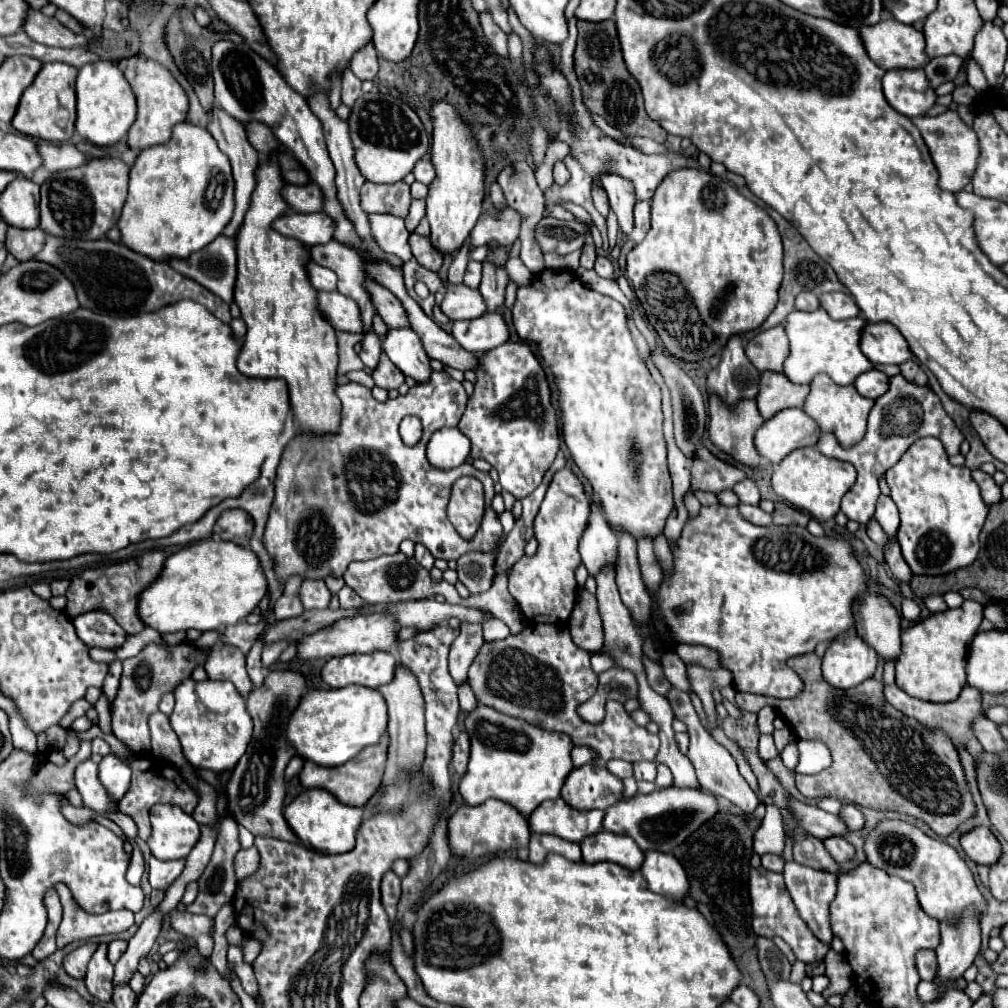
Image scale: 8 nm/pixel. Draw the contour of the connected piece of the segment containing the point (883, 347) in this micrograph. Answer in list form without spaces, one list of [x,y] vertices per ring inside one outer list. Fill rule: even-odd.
[[[868,323],[860,347],[874,365],[902,365],[912,359],[906,339],[890,323]]]

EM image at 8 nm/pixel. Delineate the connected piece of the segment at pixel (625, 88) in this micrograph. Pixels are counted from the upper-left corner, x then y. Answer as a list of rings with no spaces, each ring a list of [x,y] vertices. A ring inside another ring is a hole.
[[[612,19],[600,23],[578,21],[578,43],[574,51],[574,65],[582,89],[582,101],[592,113],[602,115],[608,121],[608,125],[618,127],[624,135],[648,137],[660,143],[666,141],[668,133],[646,115],[640,87],[638,83],[634,83],[634,77],[626,71],[616,35],[616,25]]]

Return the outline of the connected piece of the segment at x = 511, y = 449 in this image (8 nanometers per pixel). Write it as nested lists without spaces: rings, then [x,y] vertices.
[[[504,343],[496,349],[490,349],[484,357],[480,357],[482,367],[476,373],[474,393],[468,399],[468,407],[460,419],[458,429],[470,439],[472,457],[486,459],[496,471],[502,489],[510,491],[516,499],[524,499],[530,495],[542,481],[544,473],[552,465],[558,449],[560,449],[560,435],[558,435],[558,415],[550,403],[550,389],[546,381],[546,373],[538,363],[536,355],[526,343]]]

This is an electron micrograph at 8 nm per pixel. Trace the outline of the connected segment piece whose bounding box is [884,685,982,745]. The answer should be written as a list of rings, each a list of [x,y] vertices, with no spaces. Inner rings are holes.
[[[884,685],[884,697],[886,701],[896,707],[898,711],[902,711],[904,715],[908,717],[914,717],[918,719],[922,725],[926,725],[928,729],[942,729],[946,731],[946,735],[950,739],[954,739],[958,745],[964,745],[964,739],[966,737],[974,737],[970,725],[976,717],[982,715],[982,707],[980,707],[980,691],[966,685],[960,693],[960,697],[956,701],[950,701],[950,703],[928,703],[928,701],[920,701],[920,699],[914,699],[910,695],[906,695],[902,689],[898,689],[896,685]]]

